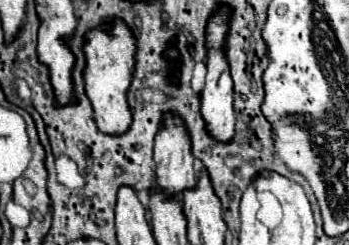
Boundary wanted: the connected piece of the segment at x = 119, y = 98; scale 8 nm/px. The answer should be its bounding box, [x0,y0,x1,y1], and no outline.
[83,18,137,136]

